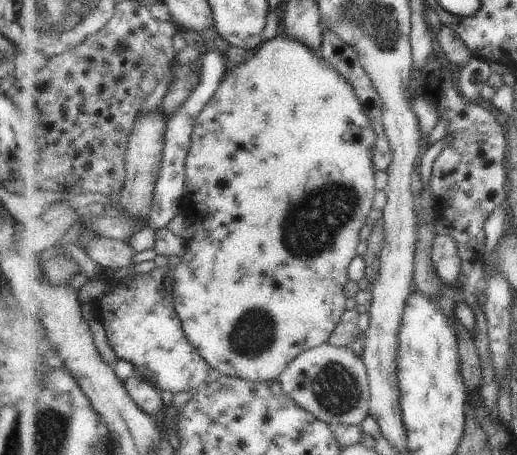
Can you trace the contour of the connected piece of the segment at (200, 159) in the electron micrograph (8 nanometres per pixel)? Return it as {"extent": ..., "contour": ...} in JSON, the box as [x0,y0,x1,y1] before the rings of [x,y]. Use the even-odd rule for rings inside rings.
{"extent":[169,34,379,383],"contour":[[[285,34],[265,42],[252,53],[247,64],[229,72],[219,90],[211,97],[197,119],[187,168],[188,194],[197,202],[199,211],[195,223],[198,234],[189,241],[190,249],[183,262],[169,276],[175,281],[175,306],[184,322],[187,336],[203,358],[210,362],[216,374],[239,377],[254,383],[277,381],[297,356],[329,343],[348,311],[346,286],[351,281],[350,266],[359,256],[357,250],[361,244],[361,230],[374,208],[379,191],[375,186],[377,144],[378,132],[349,79],[340,70],[327,65],[310,46],[290,39]]]}

